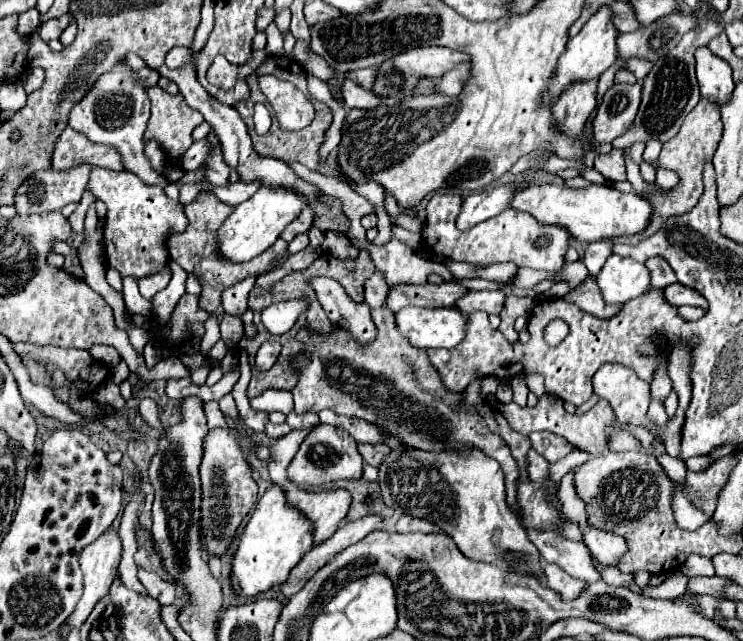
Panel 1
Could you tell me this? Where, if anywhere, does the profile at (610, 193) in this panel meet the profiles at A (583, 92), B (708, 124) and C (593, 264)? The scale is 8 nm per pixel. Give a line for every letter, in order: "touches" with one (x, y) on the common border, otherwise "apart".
A: apart
B: touches (646, 227)
C: touches (599, 240)

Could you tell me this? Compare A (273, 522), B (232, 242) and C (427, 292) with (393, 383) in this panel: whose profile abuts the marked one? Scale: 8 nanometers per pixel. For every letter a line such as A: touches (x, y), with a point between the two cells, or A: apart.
A: apart
B: apart
C: touches (390, 309)

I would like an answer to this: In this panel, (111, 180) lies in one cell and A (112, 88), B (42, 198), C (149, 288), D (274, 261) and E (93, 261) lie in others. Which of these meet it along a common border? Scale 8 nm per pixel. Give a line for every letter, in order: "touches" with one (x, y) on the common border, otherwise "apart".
A: touches (143, 180)
B: touches (89, 177)
C: touches (153, 274)
D: touches (177, 233)
E: touches (103, 247)

